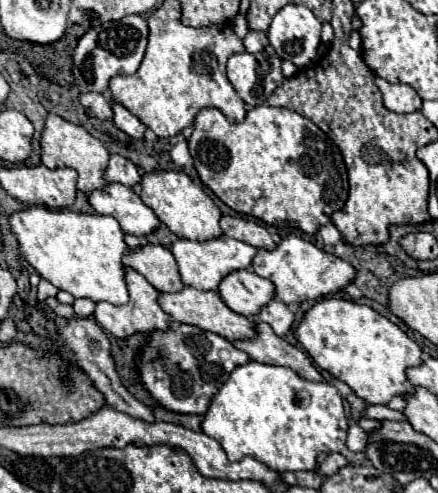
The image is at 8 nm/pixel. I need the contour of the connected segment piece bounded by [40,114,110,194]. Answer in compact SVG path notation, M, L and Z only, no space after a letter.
M48 114L46 122L44 122L44 130L42 130L42 138L40 138L40 158L42 164L48 168L58 168L58 166L68 166L74 168L80 176L80 192L88 194L96 188L104 188L106 180L104 170L108 166L108 150L104 148L104 144L94 138L86 128L66 122L64 118L60 118L58 114Z

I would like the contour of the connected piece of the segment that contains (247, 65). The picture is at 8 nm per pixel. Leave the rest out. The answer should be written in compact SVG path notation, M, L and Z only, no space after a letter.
M234 54L228 60L228 80L248 106L260 106L284 82L282 60L268 54Z

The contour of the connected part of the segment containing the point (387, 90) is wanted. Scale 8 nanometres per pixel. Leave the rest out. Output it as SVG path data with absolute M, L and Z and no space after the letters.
M374 74L374 82L384 98L384 106L392 112L416 112L422 106L422 98L408 84L390 84Z

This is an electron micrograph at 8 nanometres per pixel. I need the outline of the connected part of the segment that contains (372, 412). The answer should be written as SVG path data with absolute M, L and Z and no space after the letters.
M366 406L364 410L364 418L372 418L372 420L406 420L402 412L390 410L388 406Z

